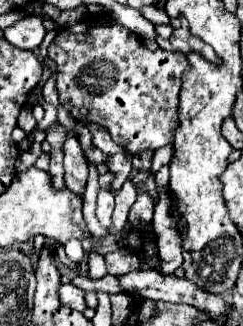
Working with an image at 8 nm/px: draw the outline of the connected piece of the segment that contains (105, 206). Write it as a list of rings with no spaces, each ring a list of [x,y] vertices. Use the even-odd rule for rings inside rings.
[[[101,190],[97,196],[97,220],[101,222],[101,226],[109,228],[111,214],[113,214],[113,192]]]

